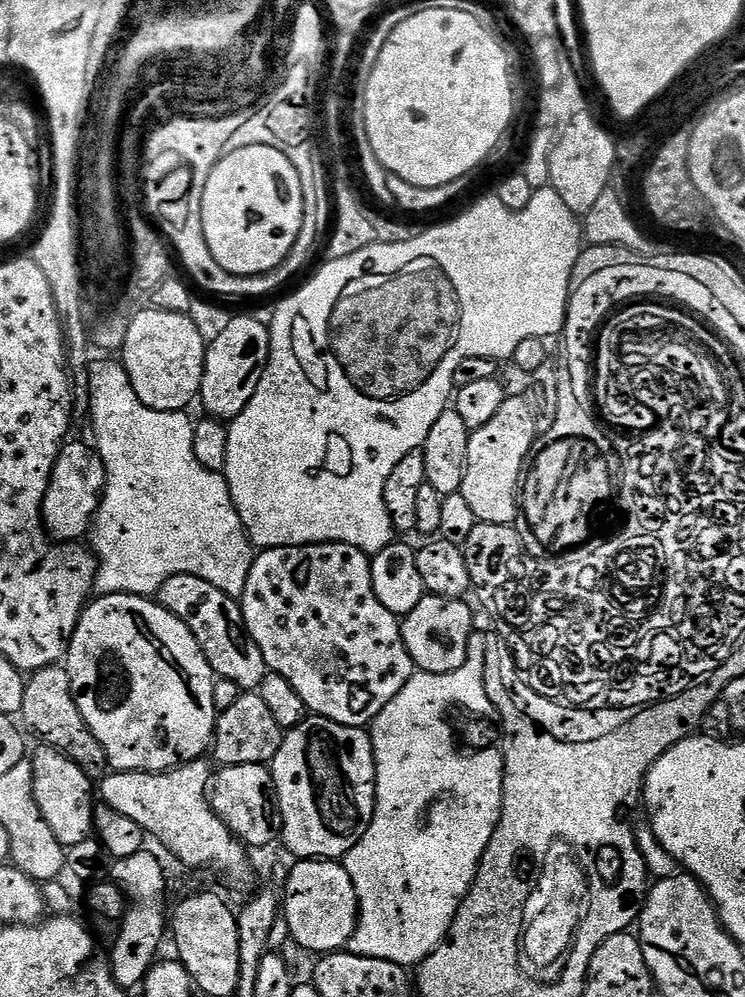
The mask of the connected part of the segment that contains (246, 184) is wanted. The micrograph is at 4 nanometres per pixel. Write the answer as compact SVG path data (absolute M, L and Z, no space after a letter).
M242 146L225 151L224 155L212 167L210 178L206 178L198 196L198 219L204 231L206 246L210 250L210 254L214 254L218 266L222 266L227 272L233 272L238 277L263 276L264 273L275 270L290 254L290 250L302 230L303 217L302 182L298 182L298 170L294 170L294 166L290 166L290 158L286 158L286 154L278 154L278 150L274 150L274 146Z

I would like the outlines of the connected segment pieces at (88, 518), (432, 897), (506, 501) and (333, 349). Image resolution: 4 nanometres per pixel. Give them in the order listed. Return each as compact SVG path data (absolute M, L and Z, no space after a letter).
M65 443L54 462L52 480L46 490L42 509L44 530L56 542L76 542L80 535L87 533L92 526L92 519L100 508L100 498L104 494L106 472L100 453L91 443Z
M473 634L468 643L468 653L463 666L450 674L430 674L419 670L413 672L410 682L406 682L406 686L402 686L402 690L398 690L398 694L394 694L394 698L390 698L390 702L386 702L382 711L372 719L370 735L376 759L374 818L370 826L366 826L366 834L362 834L362 838L358 838L356 845L342 858L344 868L354 882L354 890L360 903L360 919L356 922L356 933L350 938L347 947L347 951L353 952L355 956L382 958L386 962L401 964L406 970L419 966L447 938L450 926L454 922L454 914L458 914L458 906L464 901L474 882L482 854L486 846L490 846L490 838L498 826L504 805L504 754L500 716L496 712L494 702L490 702L484 685L485 658L485 637Z
M509 395L498 409L498 414L486 422L486 426L475 429L468 438L466 474L462 478L460 493L466 498L470 510L474 510L477 521L482 524L512 524L518 516L518 493L522 488L522 477L529 463L532 449L537 443L538 433L534 430L534 413L523 395Z
M551 186L544 187L540 191L535 191L530 198L530 204L521 212L511 212L497 200L495 195L489 194L485 200L480 200L473 206L469 212L461 214L457 220L452 220L449 224L440 224L437 228L428 228L425 232L421 231L410 242L398 242L397 244L381 244L379 242L366 246L364 250L359 250L356 254L350 254L349 257L338 258L337 260L328 260L324 265L297 290L293 296L288 296L276 308L276 313L270 319L270 354L266 362L266 370L258 382L258 390L254 390L254 398L246 402L246 410L238 414L227 425L228 441L226 442L226 466L223 473L225 480L230 486L230 498L238 510L238 518L242 518L242 526L246 534L252 540L252 547L256 550L265 548L285 548L286 546L302 546L303 544L349 544L358 550L375 554L381 552L386 545L393 543L394 529L392 519L386 510L384 501L384 491L386 490L386 478L390 478L390 473L394 471L394 466L406 458L406 454L423 449L426 438L430 434L430 429L434 427L434 422L449 407L450 401L454 396L454 370L458 370L458 365L466 362L466 358L490 358L497 362L507 361L518 350L518 342L526 342L526 338L549 338L548 336L559 337L564 328L564 319L567 316L568 299L570 289L572 288L572 271L578 262L582 251L582 224L575 212L558 198L558 194Z

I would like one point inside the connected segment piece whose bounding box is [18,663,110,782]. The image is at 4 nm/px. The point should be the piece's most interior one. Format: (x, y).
(49, 709)

